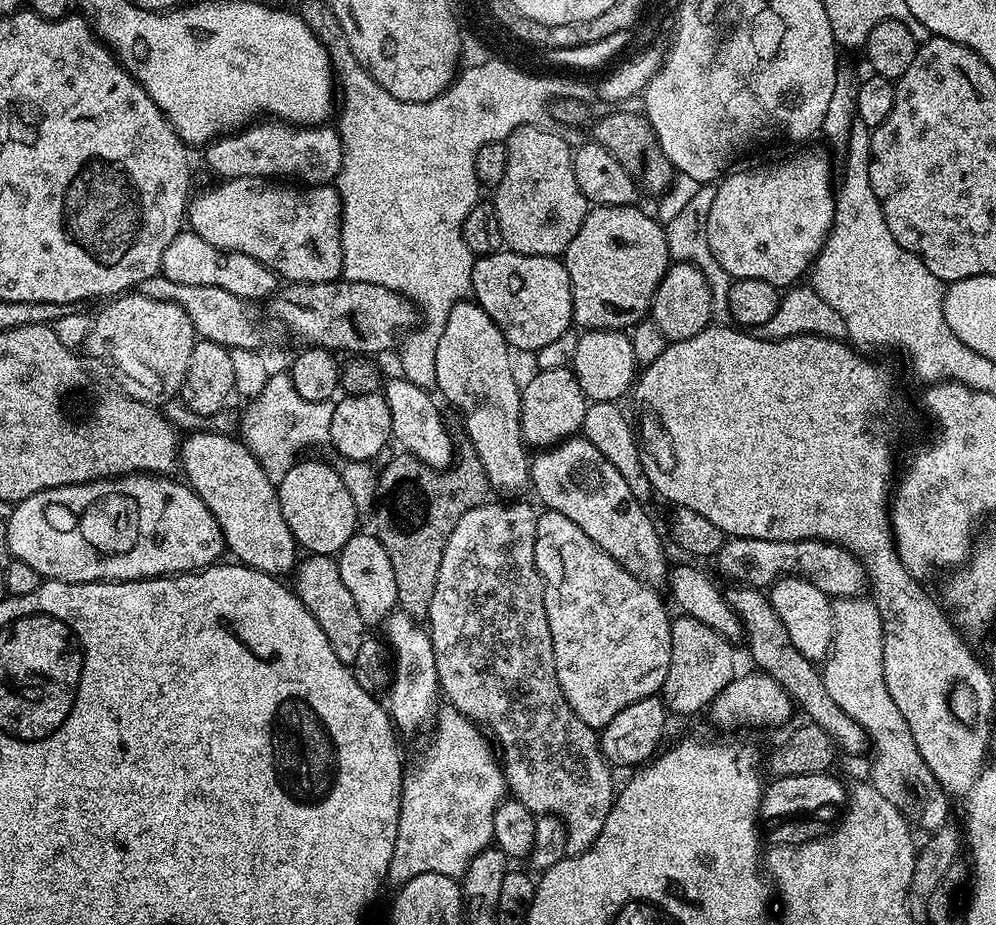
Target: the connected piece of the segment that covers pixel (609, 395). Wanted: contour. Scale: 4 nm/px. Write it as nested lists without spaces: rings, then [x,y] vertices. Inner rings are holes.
[[[593,328],[578,335],[578,350],[574,350],[571,370],[578,378],[584,395],[589,401],[620,402],[624,395],[633,391],[638,379],[638,365],[634,358],[634,346],[627,331],[615,328]]]

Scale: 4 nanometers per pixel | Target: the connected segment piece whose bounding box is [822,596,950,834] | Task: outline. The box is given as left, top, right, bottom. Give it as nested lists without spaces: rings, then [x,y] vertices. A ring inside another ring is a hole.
[[[841,596],[832,600],[832,617],[832,648],[822,664],[826,694],[830,694],[830,698],[834,698],[834,702],[838,702],[838,706],[842,706],[842,710],[846,710],[846,714],[850,714],[850,718],[854,718],[868,736],[873,755],[872,788],[878,790],[882,798],[890,798],[890,802],[898,805],[905,803],[908,785],[916,788],[920,824],[925,833],[936,832],[949,819],[950,802],[943,792],[934,790],[932,775],[926,762],[922,762],[922,754],[918,754],[918,746],[914,746],[910,726],[906,726],[906,718],[902,718],[898,706],[894,706],[894,698],[890,698],[890,690],[886,690],[882,670],[882,618],[876,602],[871,598]]]

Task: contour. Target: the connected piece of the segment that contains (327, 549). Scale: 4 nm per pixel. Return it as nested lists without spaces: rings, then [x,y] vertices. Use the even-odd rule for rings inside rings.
[[[303,460],[286,470],[278,482],[276,493],[282,506],[282,518],[305,553],[335,557],[358,531],[354,498],[350,498],[350,490],[346,490],[346,482],[342,482],[335,467],[320,460]]]

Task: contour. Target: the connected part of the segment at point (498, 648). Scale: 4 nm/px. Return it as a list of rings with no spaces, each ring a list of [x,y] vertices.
[[[489,502],[482,506],[474,506],[474,510],[462,514],[462,518],[458,518],[458,526],[454,530],[454,534],[450,534],[450,542],[446,542],[446,550],[442,554],[442,566],[438,566],[438,586],[434,586],[434,598],[430,598],[430,610],[426,617],[428,635],[431,636],[434,646],[434,666],[438,666],[438,678],[443,699],[466,718],[479,724],[481,729],[490,733],[491,739],[498,749],[498,759],[504,770],[504,783],[511,799],[520,802],[526,810],[533,814],[557,816],[559,820],[562,820],[565,834],[568,836],[568,855],[577,856],[590,850],[590,846],[594,846],[598,834],[602,834],[602,826],[606,826],[606,818],[610,814],[612,801],[618,791],[617,785],[612,785],[614,769],[602,754],[597,729],[582,722],[582,718],[578,718],[578,714],[574,714],[574,710],[570,706],[570,702],[566,702],[566,698],[562,694],[562,686],[558,682],[558,674],[554,666],[554,646],[550,638],[546,606],[544,605],[544,580],[540,576],[534,554],[537,509],[532,509],[528,504],[516,504],[520,502],[496,503],[500,504]]]

